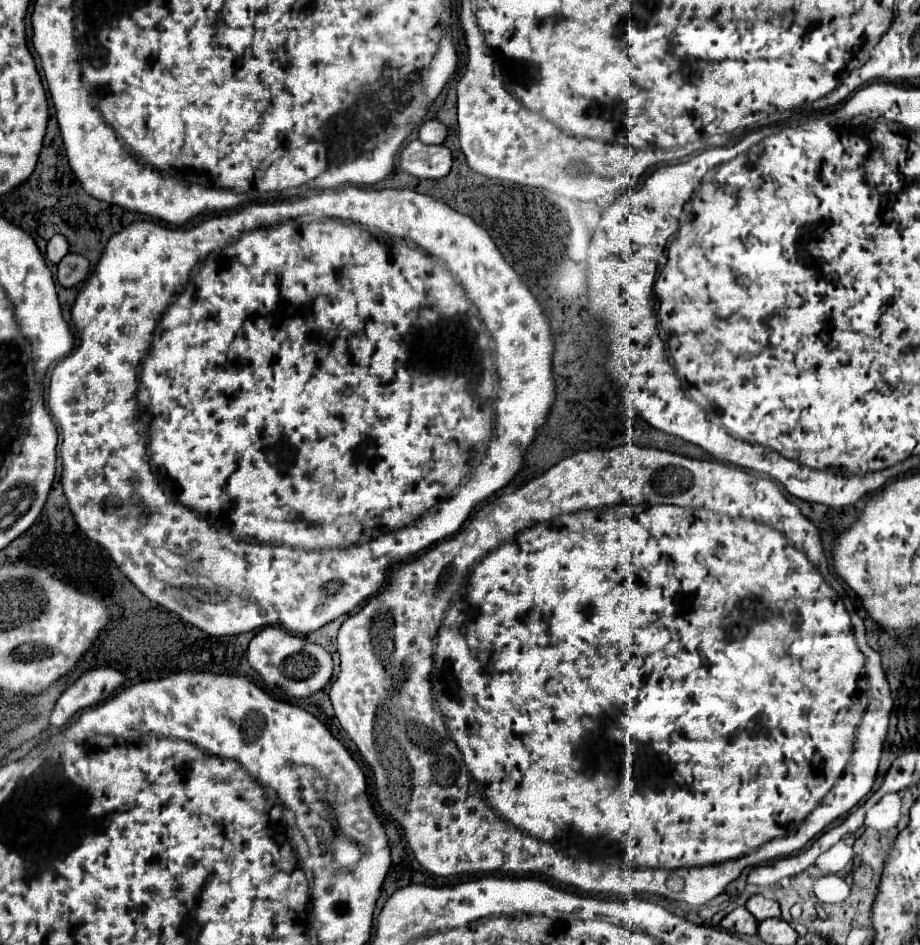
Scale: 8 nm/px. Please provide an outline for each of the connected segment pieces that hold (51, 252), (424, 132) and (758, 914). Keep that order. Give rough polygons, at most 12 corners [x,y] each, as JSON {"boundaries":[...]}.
{"boundaries":[[[53,235],[47,243],[47,259],[59,263],[69,253],[63,235]],[[437,119],[423,123],[419,141],[439,145],[447,137],[447,125]],[[753,895],[747,911],[757,921],[779,917],[779,903],[765,895]]]}

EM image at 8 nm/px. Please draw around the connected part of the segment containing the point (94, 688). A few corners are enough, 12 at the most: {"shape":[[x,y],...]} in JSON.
{"shape":[[111,667],[83,673],[57,699],[51,725],[111,697],[125,675]]}

